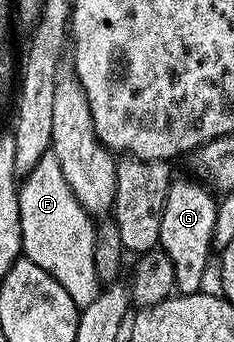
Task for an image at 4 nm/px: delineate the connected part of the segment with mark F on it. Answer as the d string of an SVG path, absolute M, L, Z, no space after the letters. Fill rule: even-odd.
M48 150L36 163L36 169L21 180L18 188L20 229L22 230L22 255L31 259L44 273L48 273L72 297L79 309L92 305L100 292L95 270L93 243L95 220L76 201L76 193L68 189L60 161Z

